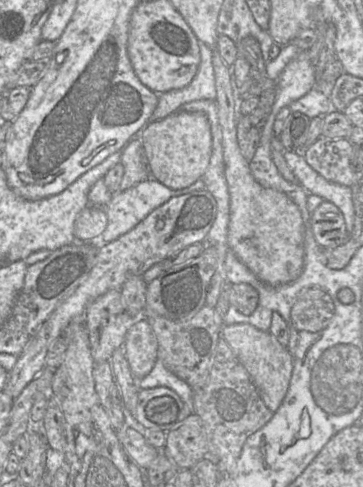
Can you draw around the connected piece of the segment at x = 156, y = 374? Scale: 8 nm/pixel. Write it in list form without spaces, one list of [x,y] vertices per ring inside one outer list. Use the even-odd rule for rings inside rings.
[[[157,359],[151,372],[142,379],[136,380],[139,389],[151,389],[155,387],[167,387],[178,394],[189,414],[193,412],[193,397],[191,387],[182,379],[169,371],[163,363]]]

